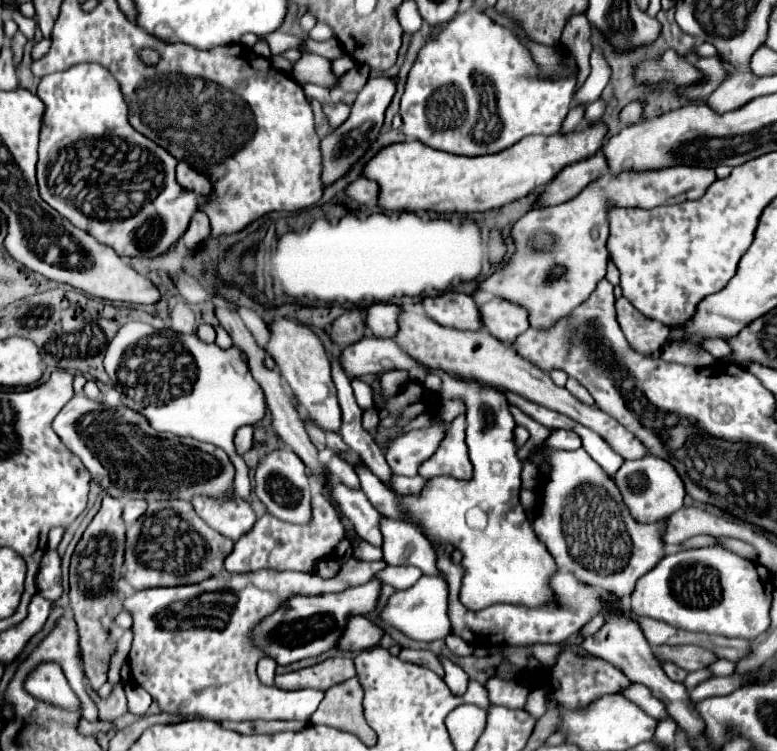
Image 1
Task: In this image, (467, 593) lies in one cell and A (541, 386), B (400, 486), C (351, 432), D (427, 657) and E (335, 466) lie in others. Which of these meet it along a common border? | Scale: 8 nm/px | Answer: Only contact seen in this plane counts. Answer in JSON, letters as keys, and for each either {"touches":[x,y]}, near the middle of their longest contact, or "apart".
{"A":{"touches":[445,372]},"B":{"touches":[407,495]},"C":{"touches":[374,474]},"D":"apart","E":{"touches":[356,475]}}

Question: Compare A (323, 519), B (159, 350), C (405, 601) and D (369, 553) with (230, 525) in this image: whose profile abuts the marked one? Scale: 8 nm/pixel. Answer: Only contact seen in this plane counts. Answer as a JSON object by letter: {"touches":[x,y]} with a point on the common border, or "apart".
{"A":{"touches":[248,530]},"B":{"touches":[242,497]},"C":"apart","D":"apart"}

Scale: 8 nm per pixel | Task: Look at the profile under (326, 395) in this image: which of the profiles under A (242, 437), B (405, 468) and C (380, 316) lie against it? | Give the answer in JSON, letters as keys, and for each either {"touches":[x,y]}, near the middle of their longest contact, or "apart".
{"A":"apart","B":"apart","C":"apart"}

